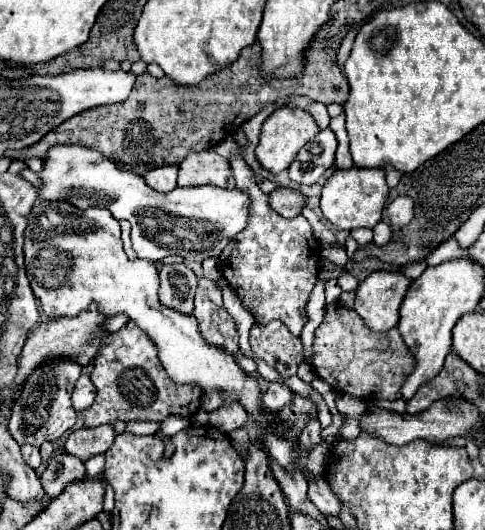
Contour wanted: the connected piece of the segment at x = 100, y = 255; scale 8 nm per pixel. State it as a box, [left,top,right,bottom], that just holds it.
[23,199,329,475]

